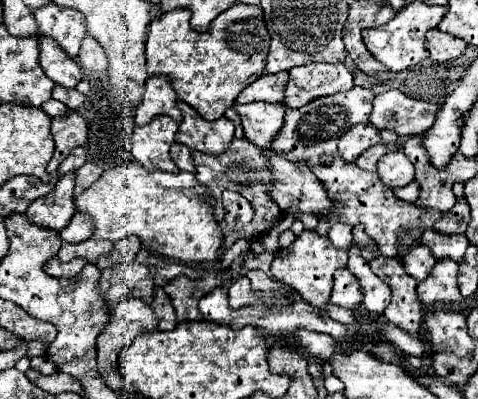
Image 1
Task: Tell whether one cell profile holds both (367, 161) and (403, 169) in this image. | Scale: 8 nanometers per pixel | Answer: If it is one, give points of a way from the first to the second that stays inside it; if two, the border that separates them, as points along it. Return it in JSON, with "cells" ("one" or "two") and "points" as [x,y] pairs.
{"cells":"two","points":[[377,171],[377,163],[382,156],[385,156],[390,152],[398,151],[400,149]]}

